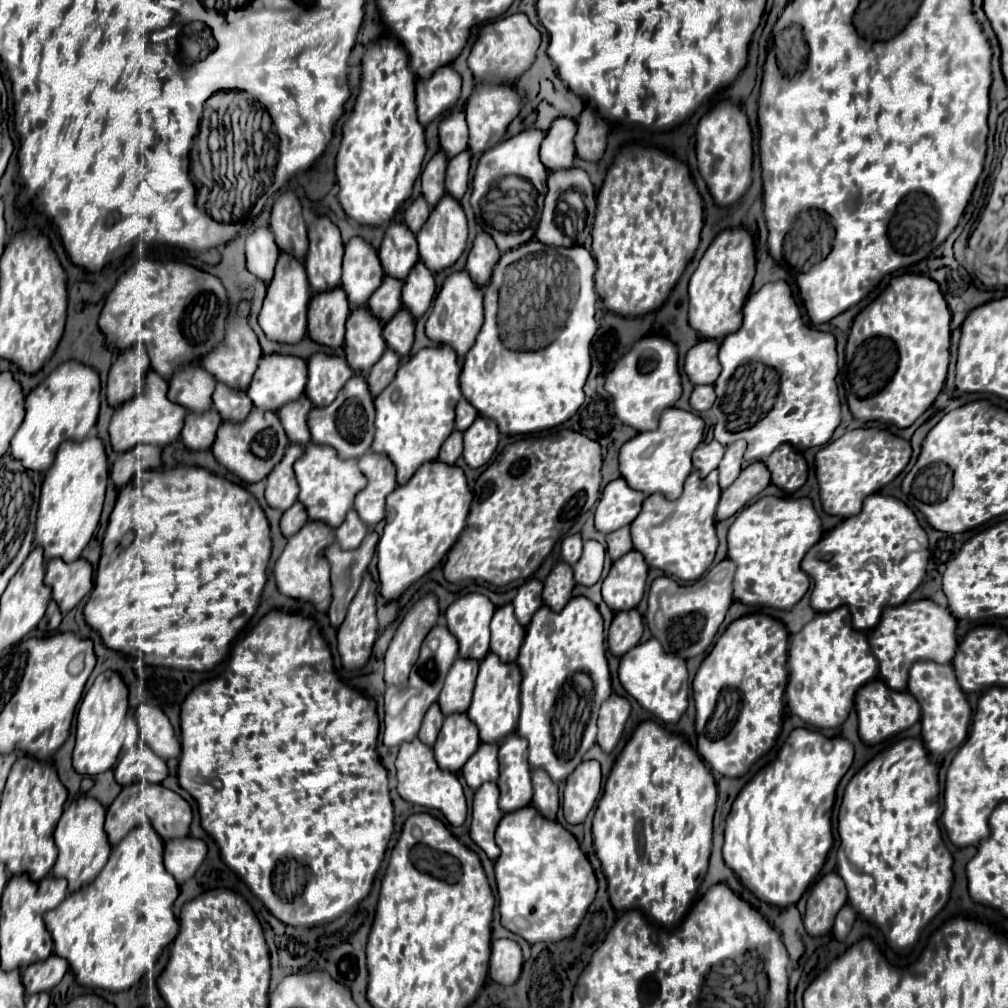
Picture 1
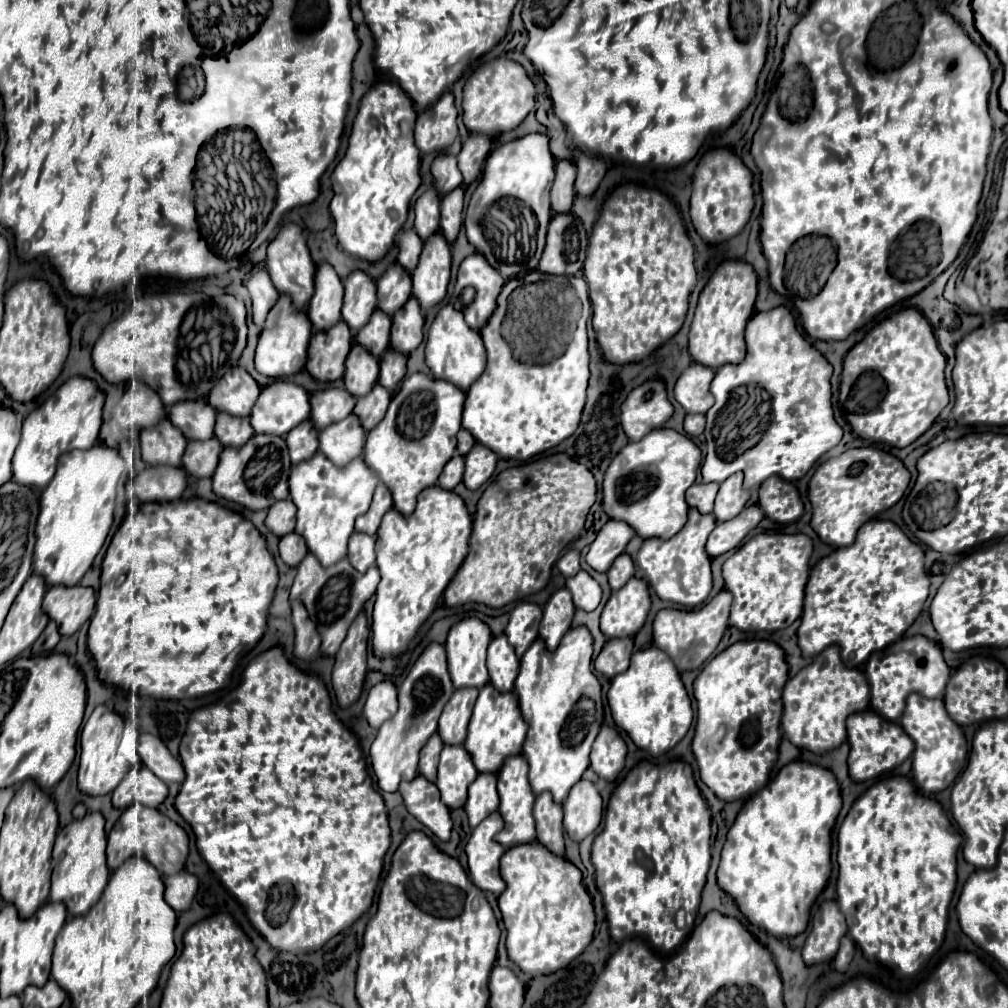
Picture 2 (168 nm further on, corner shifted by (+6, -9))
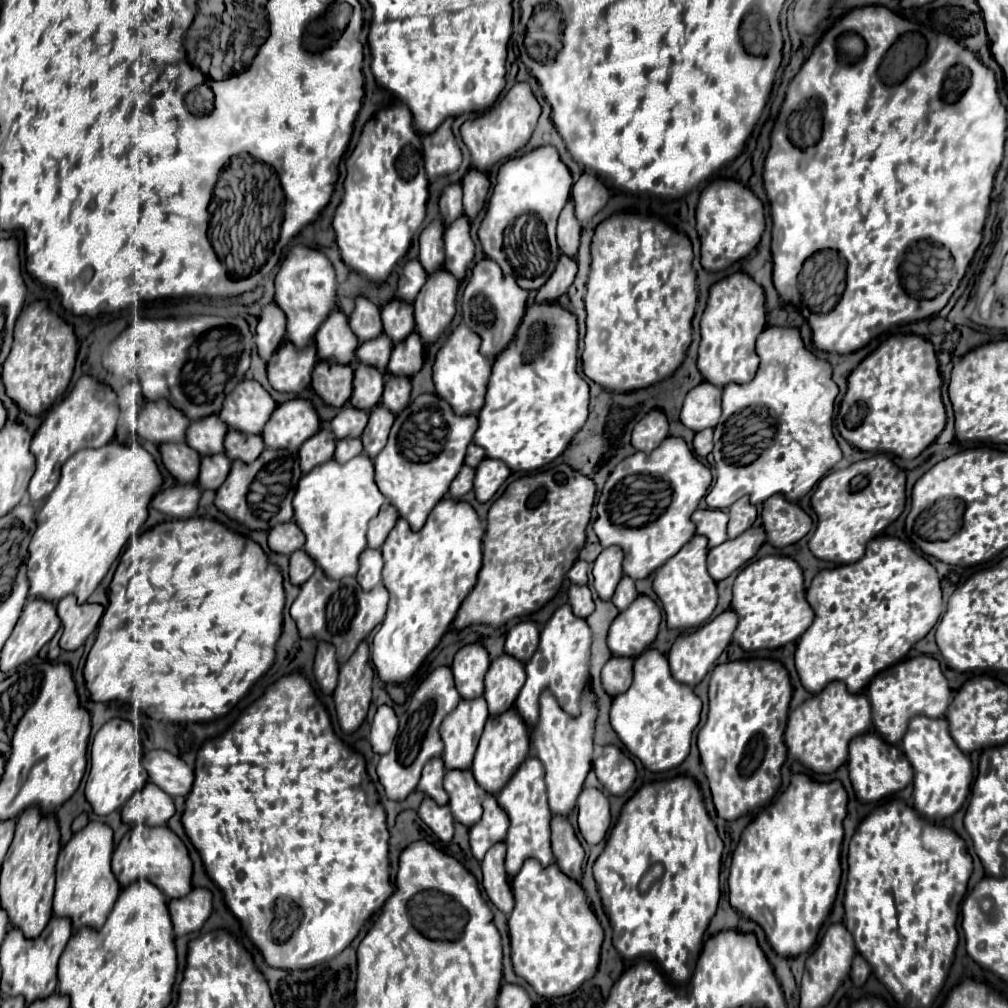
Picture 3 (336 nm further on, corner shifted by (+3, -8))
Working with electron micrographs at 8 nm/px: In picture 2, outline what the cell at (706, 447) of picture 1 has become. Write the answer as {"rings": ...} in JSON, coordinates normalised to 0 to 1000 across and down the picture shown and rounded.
{"rings":[[[689,479],[689,481],[686,481],[686,485],[682,487],[682,493],[680,493],[680,497],[682,497],[682,503],[686,503],[686,505],[691,505],[693,509],[697,509],[697,511],[703,511],[703,509],[707,509],[707,499],[709,499],[709,493],[711,493],[711,483],[709,483],[709,479]]]}

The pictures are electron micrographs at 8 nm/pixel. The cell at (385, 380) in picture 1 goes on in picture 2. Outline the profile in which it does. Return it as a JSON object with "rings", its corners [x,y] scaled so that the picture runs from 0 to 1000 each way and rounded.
{"rings":[[[376,380],[368,386],[366,392],[356,394],[352,412],[356,414],[356,420],[364,430],[380,416],[380,410],[384,408],[386,398],[388,398],[388,390],[384,386],[380,386]]]}

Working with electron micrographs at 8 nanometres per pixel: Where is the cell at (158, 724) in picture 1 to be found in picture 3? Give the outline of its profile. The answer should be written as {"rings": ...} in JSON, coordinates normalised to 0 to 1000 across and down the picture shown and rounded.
{"rings":[[[165,744],[143,746],[141,758],[147,764],[149,776],[159,780],[169,790],[185,790],[192,776],[192,764],[177,750]]]}

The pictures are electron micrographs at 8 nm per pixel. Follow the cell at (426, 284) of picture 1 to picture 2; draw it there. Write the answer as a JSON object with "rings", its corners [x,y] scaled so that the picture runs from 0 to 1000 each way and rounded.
{"rings":[[[412,295],[404,299],[404,303],[392,311],[388,324],[388,346],[400,352],[412,348],[420,338],[420,311]]]}

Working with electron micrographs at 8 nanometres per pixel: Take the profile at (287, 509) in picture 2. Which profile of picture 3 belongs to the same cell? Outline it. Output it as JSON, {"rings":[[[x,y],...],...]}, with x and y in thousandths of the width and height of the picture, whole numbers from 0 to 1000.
{"rings":[[[292,516],[288,518],[280,518],[280,520],[274,520],[268,530],[266,530],[266,542],[272,546],[272,548],[278,548],[278,550],[284,550],[288,552],[292,546],[298,546],[302,544],[302,528],[296,524],[296,520]]]}

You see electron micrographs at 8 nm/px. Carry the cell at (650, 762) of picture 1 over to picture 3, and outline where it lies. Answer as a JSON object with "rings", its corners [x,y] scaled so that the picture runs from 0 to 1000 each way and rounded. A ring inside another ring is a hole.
{"rings":[[[671,770],[635,780],[619,798],[605,823],[601,839],[589,857],[589,871],[595,881],[597,899],[609,923],[609,940],[623,952],[647,948],[647,952],[653,952],[651,956],[655,956],[657,964],[661,964],[671,976],[685,972],[685,964],[688,964],[692,944],[696,942],[700,919],[708,909],[714,891],[714,851],[716,833],[702,810],[696,782],[688,772]],[[649,859],[657,859],[657,869],[649,871],[649,875],[637,883],[635,875],[645,863],[649,863]]]}

